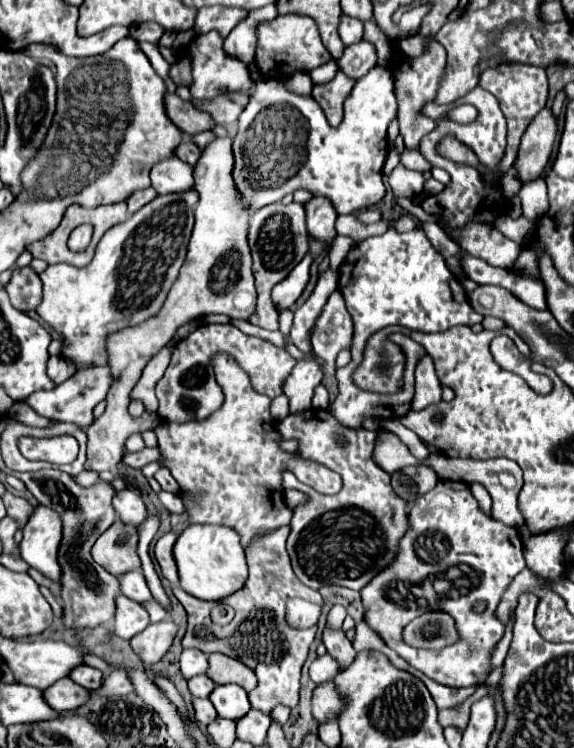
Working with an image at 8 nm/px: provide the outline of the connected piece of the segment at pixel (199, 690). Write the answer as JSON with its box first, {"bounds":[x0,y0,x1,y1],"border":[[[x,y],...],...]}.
{"bounds":[188,674,216,698],"border":[[[200,674],[200,676],[194,676],[194,678],[188,680],[188,688],[190,688],[192,696],[208,698],[212,694],[212,690],[216,688],[216,684],[206,674]]]}

